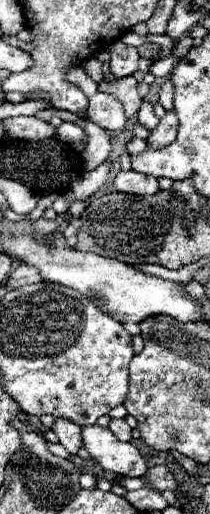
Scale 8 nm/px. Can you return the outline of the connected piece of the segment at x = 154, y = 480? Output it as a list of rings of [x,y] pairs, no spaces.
[[[155,465],[153,469],[147,471],[145,477],[147,477],[149,485],[157,491],[165,491],[165,489],[175,491],[177,489],[177,481],[175,481],[175,477],[173,477],[173,473],[169,471],[167,465]]]

